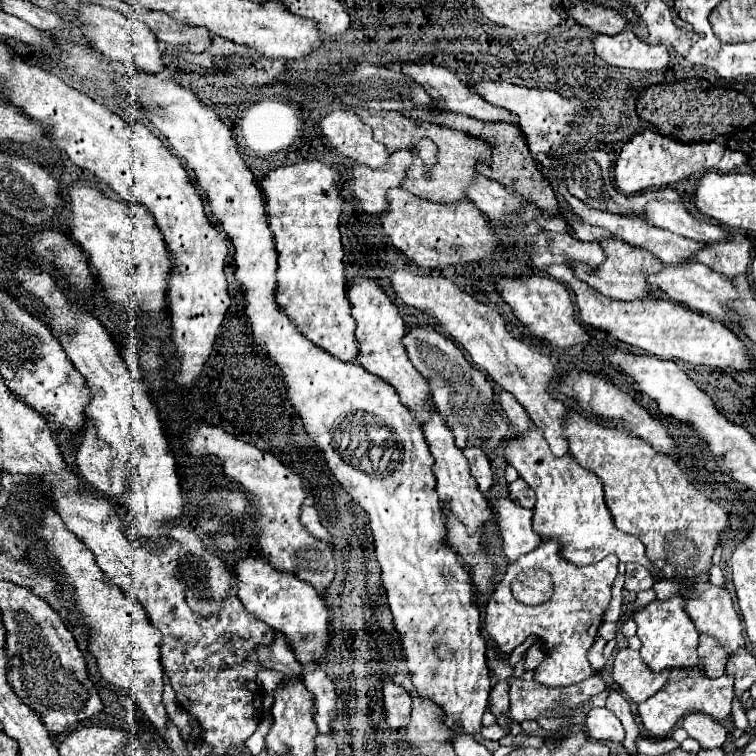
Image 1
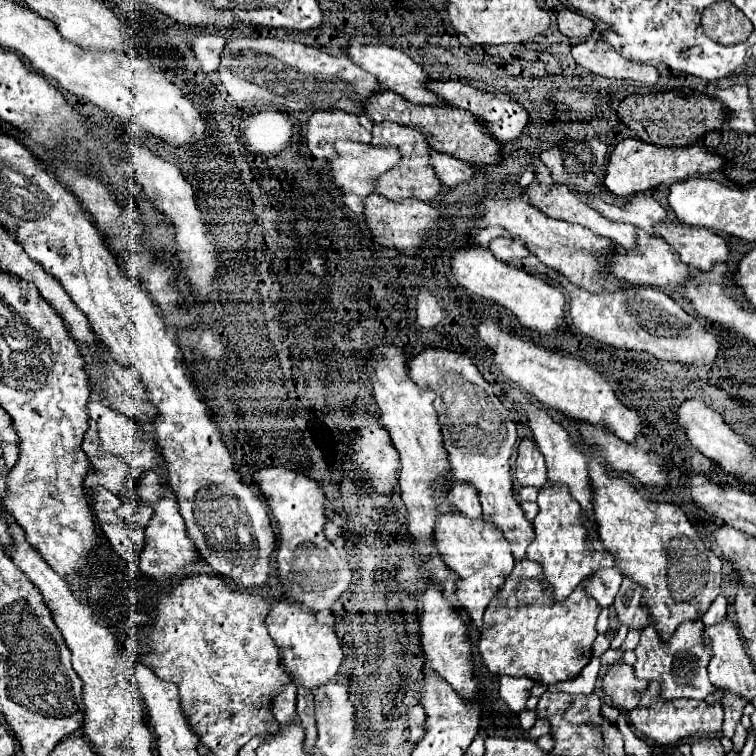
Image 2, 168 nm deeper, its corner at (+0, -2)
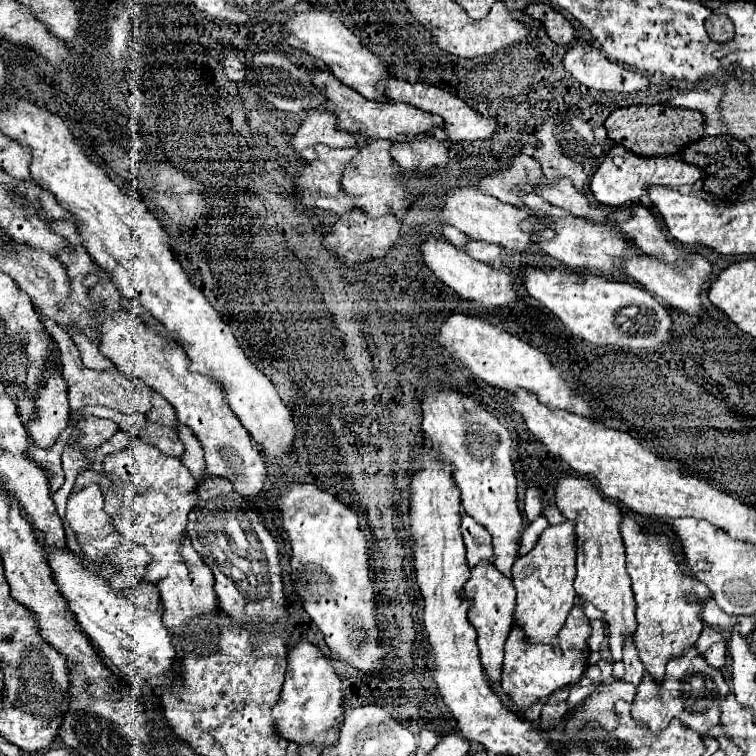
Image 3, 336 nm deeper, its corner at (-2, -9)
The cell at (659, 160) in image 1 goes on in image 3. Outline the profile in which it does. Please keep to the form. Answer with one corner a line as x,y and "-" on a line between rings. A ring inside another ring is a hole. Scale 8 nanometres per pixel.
615,145
603,163
599,165
597,173
591,179
591,191
595,199
609,207
621,207
629,205
633,201
639,201
643,195
647,195
647,189
651,185
667,185
667,187
681,187
681,185
695,185
699,179
703,179
703,171
697,169
697,165
685,163
679,155
673,157
641,157
631,151
627,151
623,145

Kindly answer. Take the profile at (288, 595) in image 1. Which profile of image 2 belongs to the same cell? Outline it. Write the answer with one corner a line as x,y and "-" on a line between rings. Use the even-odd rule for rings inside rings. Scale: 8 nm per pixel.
277,600
271,602
267,628
269,628
271,638
281,650
281,662
295,686
315,690
335,680
341,660
343,660
343,652
341,652
339,638
333,632
333,628
319,624
313,614
303,612
295,602
277,602

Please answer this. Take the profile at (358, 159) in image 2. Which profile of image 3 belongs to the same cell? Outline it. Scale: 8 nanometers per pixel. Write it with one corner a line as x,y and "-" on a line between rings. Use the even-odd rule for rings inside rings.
327,145
317,147
317,159
301,169
297,185
303,193
303,203
307,207
323,207
335,211
335,193
345,195
345,213
353,211
353,195
349,195
343,185
345,167
357,155
357,147
353,149
333,149

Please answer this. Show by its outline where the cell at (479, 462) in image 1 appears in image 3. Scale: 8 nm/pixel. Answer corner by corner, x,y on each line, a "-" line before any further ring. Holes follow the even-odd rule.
461,513
461,531
463,531
463,541
467,547
467,561
469,567
477,565
481,559
493,561
493,545
491,545
491,535
481,527
473,517
467,513

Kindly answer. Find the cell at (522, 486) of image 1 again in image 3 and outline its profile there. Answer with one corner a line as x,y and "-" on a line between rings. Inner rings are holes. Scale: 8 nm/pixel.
539,515
535,521
531,521
531,523
525,525
525,529
523,529
523,533
521,533
521,555
525,555
527,551
531,551
531,547
537,543
539,535
543,533
543,529
545,529
547,525
549,525
549,523
547,523
547,519
545,519
543,515

